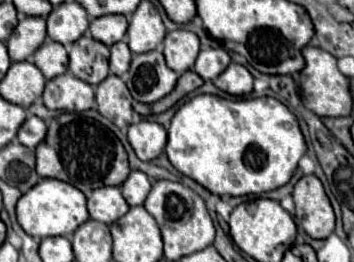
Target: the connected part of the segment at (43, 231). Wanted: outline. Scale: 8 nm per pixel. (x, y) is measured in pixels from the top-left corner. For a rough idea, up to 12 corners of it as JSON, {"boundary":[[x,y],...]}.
{"boundary":[[43,178],[17,202],[33,238],[69,236],[87,220],[85,194]]}

